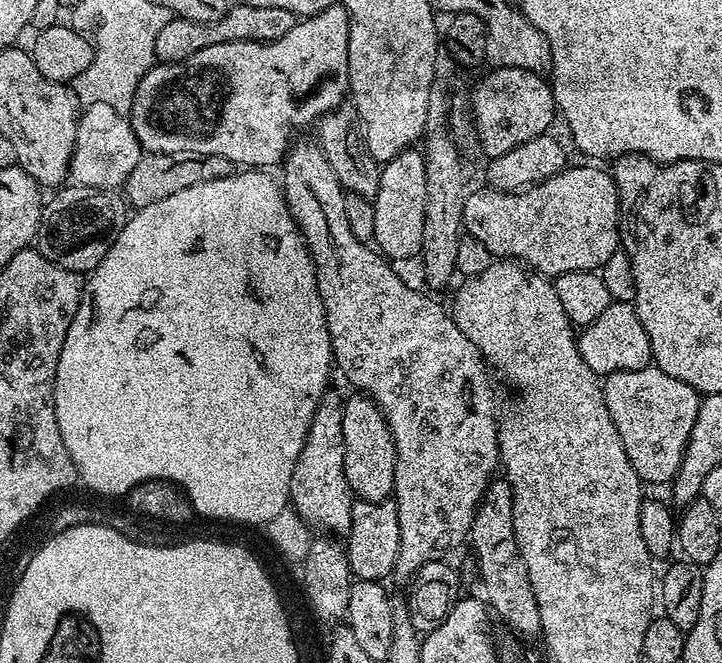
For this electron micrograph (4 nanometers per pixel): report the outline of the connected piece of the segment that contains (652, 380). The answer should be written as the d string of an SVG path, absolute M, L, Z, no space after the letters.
M655 366L609 372L602 383L606 410L610 410L614 426L618 426L618 438L622 438L630 466L634 466L645 485L667 485L680 469L690 430L694 430L698 418L701 393L695 392L686 382L678 382L678 378L670 378L670 374Z

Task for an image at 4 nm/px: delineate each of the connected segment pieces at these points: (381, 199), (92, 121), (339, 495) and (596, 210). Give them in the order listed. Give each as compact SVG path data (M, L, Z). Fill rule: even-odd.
M409 150L387 161L380 170L380 185L371 201L374 210L375 247L389 261L415 257L422 242L422 222L426 206L426 166L420 150Z
M94 102L79 113L76 122L74 154L68 167L73 185L82 188L119 189L130 178L130 170L138 166L142 149L132 129L132 121L125 113L116 112L106 102Z
M328 398L318 405L308 437L302 446L302 454L298 454L298 462L290 478L288 495L291 507L304 519L309 528L336 538L347 537L354 503L344 473L343 413L344 409L339 399L336 401Z
M565 167L564 171L546 178L532 188L525 188L522 192L500 192L491 186L484 186L481 192L469 191L464 197L463 231L469 236L478 238L478 242L482 242L482 246L486 246L486 250L492 253L493 257L519 260L549 278L555 278L567 272L595 272L603 268L606 258L610 258L610 254L614 254L618 250L620 242L620 195L616 189L616 184L612 180L611 171L604 169L603 172L600 168L572 167Z

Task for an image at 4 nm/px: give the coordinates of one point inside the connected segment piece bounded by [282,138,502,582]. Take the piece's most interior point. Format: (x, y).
(402, 350)

